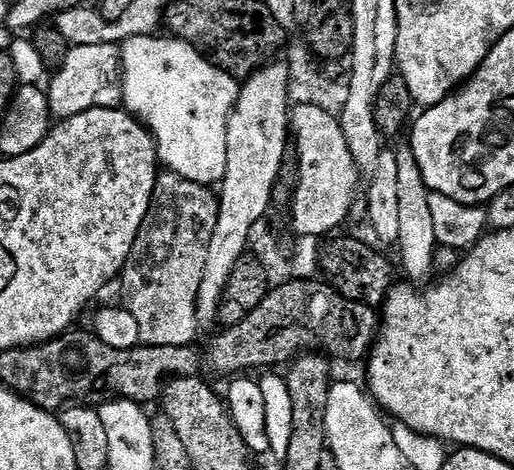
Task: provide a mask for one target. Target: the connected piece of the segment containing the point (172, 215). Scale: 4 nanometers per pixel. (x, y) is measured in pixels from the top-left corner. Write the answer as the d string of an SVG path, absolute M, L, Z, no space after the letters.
M158 172L149 210L143 219L125 268L119 274L121 289L125 292L123 305L139 323L140 344L183 347L196 342L197 329L199 330L197 320L199 283L203 279L203 267L207 263L207 247L211 247L211 235L215 235L215 223L220 210L221 202L218 194L210 186L185 179L178 173Z

